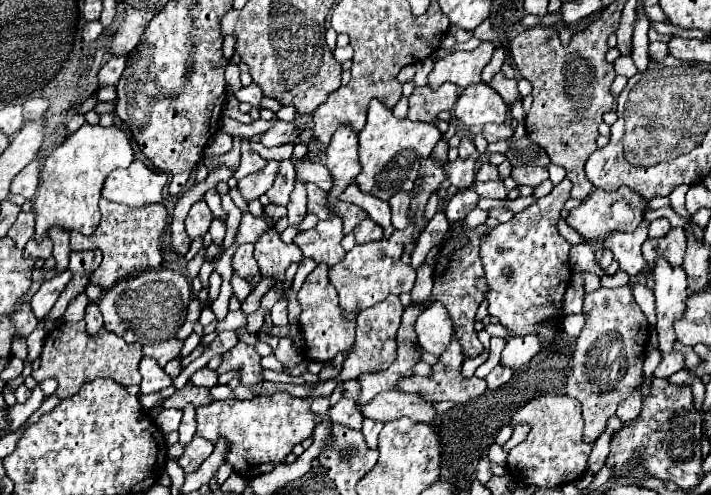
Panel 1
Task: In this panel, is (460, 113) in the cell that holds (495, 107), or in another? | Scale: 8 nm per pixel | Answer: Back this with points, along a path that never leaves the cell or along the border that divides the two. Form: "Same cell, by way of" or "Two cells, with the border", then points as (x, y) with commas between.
Same cell, by way of (473, 105)

